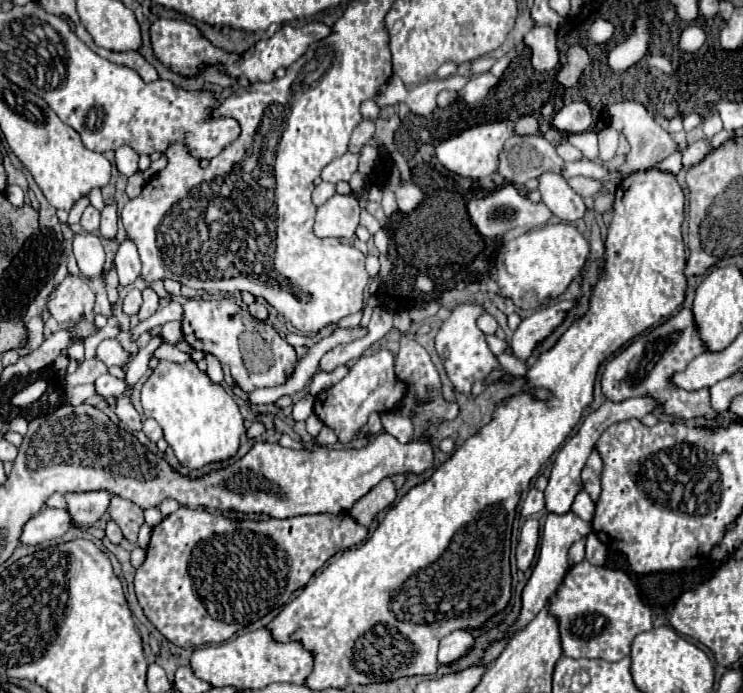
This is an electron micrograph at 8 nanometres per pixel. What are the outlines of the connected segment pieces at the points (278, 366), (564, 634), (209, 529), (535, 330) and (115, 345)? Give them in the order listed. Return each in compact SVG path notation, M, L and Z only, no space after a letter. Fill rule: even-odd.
M189 299L183 315L183 335L185 341L203 353L215 355L223 365L229 365L235 383L251 393L261 387L281 385L295 369L297 355L295 349L279 337L279 333L269 323L259 323L245 309L237 307L233 299L219 301L197 301Z
M581 561L571 567L555 593L551 613L559 617L559 633L563 653L573 659L603 659L621 661L631 651L631 641L653 627L651 609L641 603L637 587L625 571L595 567Z
M181 507L179 511L171 513L169 517L165 517L157 527L153 527L153 535L151 535L151 543L147 547L147 557L145 563L137 569L135 575L135 593L137 599L143 607L143 613L149 617L149 621L177 647L199 647L199 645L209 645L209 643L223 643L227 641L231 635L235 635L237 631L245 629L247 625L255 623L257 619L265 617L267 613L271 613L273 609L283 607L291 593L295 589L301 589L307 585L307 581L315 575L317 569L321 569L327 559L331 559L337 551L345 551L349 547L355 547L359 543L363 543L367 539L367 527L359 525L349 513L339 513L339 515L301 515L301 517L291 517L291 519L265 519L265 521L239 521L239 519L227 519L223 515L215 515L209 513L205 509L189 509L189 507Z
M559 301L555 305L535 311L531 317L523 319L511 341L513 353L519 359L529 359L533 349L541 341L545 341L565 321L567 311L573 307L575 307L575 301Z
M105 339L105 341L99 343L95 357L97 357L99 361L103 361L107 367L113 367L113 365L123 367L123 365L129 363L129 357L131 357L131 355L129 355L129 351L125 351L125 349L121 347L121 343L119 343L117 339Z

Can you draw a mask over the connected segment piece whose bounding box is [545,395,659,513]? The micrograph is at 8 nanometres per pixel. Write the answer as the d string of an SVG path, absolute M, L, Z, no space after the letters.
M643 395L643 397L631 397L631 399L625 399L625 401L619 401L619 403L613 403L613 401L605 401L597 411L591 411L585 419L583 419L583 425L579 427L579 431L565 443L565 447L559 451L555 463L553 463L553 471L551 471L551 477L549 477L549 485L545 489L545 507L547 511L551 513L565 513L571 509L571 503L573 503L573 497L575 493L579 491L581 487L581 469L587 461L587 457L591 455L591 449L593 445L599 441L599 435L613 423L619 423L619 421L625 421L625 419L643 419L647 413L651 413L653 409L659 407L659 401L651 395Z

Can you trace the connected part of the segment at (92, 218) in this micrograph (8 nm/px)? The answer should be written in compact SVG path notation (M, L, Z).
M87 207L83 217L81 217L81 227L87 231L87 233L93 233L99 229L99 211L95 207Z

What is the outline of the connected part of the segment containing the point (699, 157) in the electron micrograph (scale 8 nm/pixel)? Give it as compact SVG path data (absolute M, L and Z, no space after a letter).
M701 139L701 141L693 143L693 145L689 145L689 147L683 151L683 167L687 169L687 167L691 167L691 165L703 161L703 157L705 157L709 151L711 151L711 147L707 147L705 139Z

